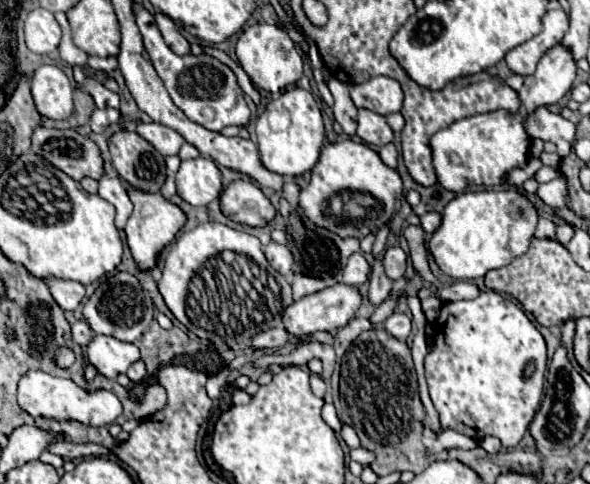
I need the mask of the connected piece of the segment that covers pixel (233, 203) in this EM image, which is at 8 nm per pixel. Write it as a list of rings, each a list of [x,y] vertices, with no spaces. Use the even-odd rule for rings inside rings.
[[[236,179],[224,187],[220,195],[220,209],[230,221],[250,227],[262,227],[276,215],[276,209],[258,185],[242,179]]]

